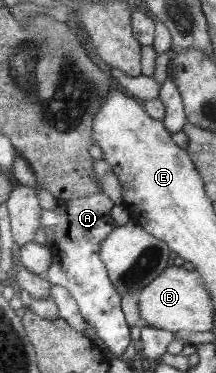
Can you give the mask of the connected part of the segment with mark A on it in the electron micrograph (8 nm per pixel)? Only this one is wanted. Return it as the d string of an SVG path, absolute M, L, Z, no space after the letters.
M96 193L75 199L57 199L53 210L42 209L40 221L42 227L54 226L54 241L51 247L52 262L43 277L51 286L66 288L68 295L76 301L77 308L94 332L94 335L106 346L114 357L124 353L128 346L128 324L120 312L120 296L116 292L106 266L99 256L100 243L111 234L115 227L110 217L110 208L114 203L104 193Z

